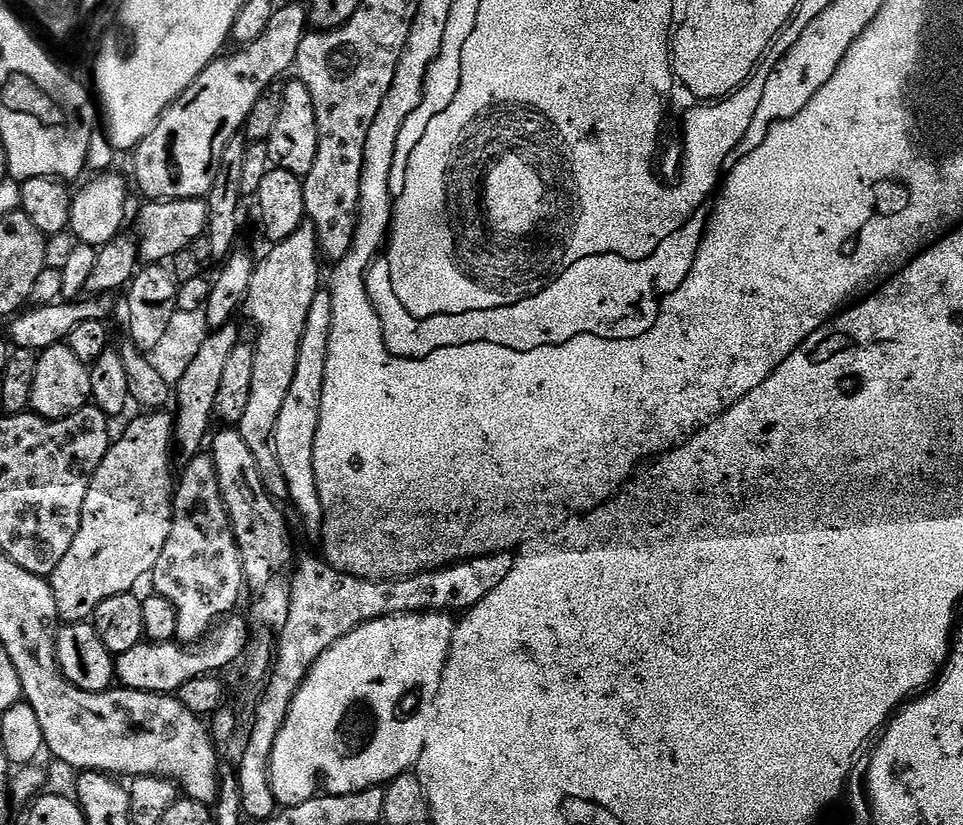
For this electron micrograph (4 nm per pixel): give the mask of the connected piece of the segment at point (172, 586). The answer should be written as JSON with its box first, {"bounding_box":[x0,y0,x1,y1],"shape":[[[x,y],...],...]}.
{"bounding_box":[150,455,245,646],"shape":[[[211,455],[195,456],[179,473],[172,497],[170,538],[166,538],[166,546],[162,546],[162,555],[158,557],[158,562],[154,566],[150,583],[152,583],[151,591],[155,595],[166,598],[166,602],[174,606],[178,614],[176,640],[185,646],[199,644],[221,620],[237,611],[236,603],[239,602],[240,595],[245,595],[243,560],[240,557],[239,546],[236,545],[231,518],[228,517],[219,490],[218,474]]]}

